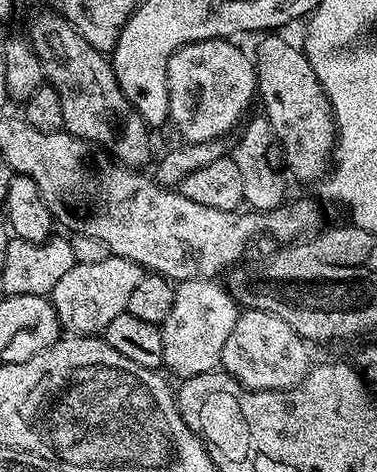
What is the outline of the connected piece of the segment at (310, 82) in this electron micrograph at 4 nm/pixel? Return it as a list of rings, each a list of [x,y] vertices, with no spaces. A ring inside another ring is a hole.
[[[269,33],[264,36],[265,39],[261,44],[257,47],[257,55],[255,54],[255,70],[257,73],[257,90],[259,92],[259,103],[261,99],[261,103],[265,106],[265,111],[263,111],[264,118],[269,120],[269,124],[271,125],[271,129],[273,130],[276,142],[281,143],[281,147],[285,150],[285,163],[289,166],[288,174],[292,176],[294,175],[297,179],[302,179],[305,183],[313,183],[316,184],[318,181],[325,178],[327,172],[330,170],[332,161],[333,161],[333,149],[337,141],[337,123],[333,120],[333,110],[331,109],[331,105],[329,104],[329,98],[326,97],[325,91],[321,87],[321,82],[319,81],[319,77],[315,73],[315,69],[313,66],[309,64],[309,56],[305,54],[304,50],[300,46],[292,47],[291,44],[288,43],[285,39],[280,39],[280,34],[277,33]]]

